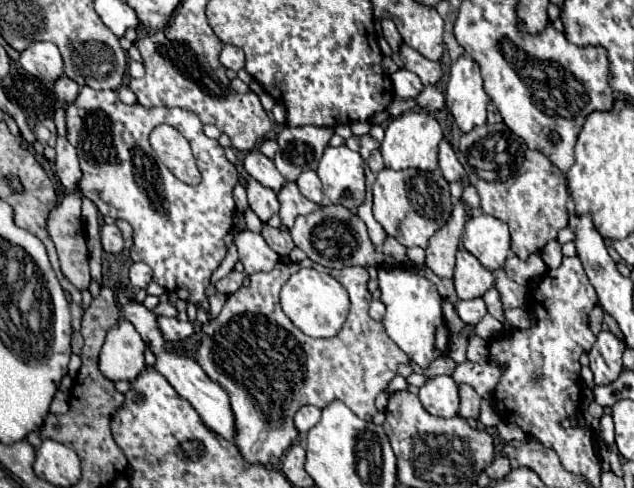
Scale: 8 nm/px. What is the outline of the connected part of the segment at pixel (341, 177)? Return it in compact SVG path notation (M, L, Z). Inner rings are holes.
M347 145L327 147L317 175L323 183L323 195L331 203L343 203L345 207L359 207L365 199L365 163L357 151L351 151Z

